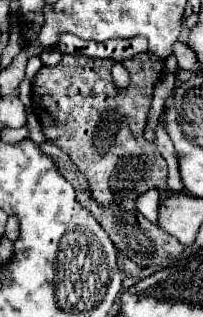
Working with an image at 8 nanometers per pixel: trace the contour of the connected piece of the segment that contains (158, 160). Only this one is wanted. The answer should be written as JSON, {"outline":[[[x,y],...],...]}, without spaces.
{"outline":[[[142,53],[138,57],[122,61],[126,71],[130,73],[130,85],[126,89],[118,89],[114,85],[112,65],[114,61],[110,59],[92,59],[82,55],[64,55],[58,65],[44,65],[32,79],[32,107],[38,107],[34,109],[34,113],[42,123],[46,141],[62,147],[62,151],[76,163],[76,167],[82,167],[82,173],[86,175],[90,187],[90,197],[104,207],[118,205],[126,211],[136,211],[136,199],[148,189],[158,189],[160,195],[166,195],[166,161],[156,145],[144,139],[152,89],[162,75],[164,61],[158,57],[150,57],[150,53]]]}

